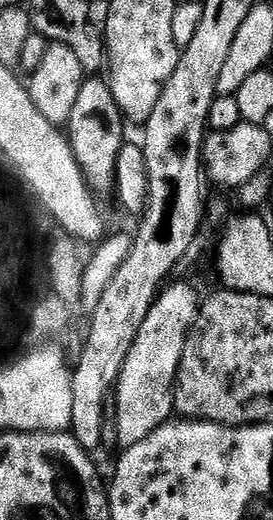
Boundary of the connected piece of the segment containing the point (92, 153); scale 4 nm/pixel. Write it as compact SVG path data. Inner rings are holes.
M103 77L84 78L81 93L77 93L77 102L73 105L73 113L69 113L65 131L77 165L87 179L87 186L100 196L111 195L116 190L115 170L118 167L118 155L125 144L123 127L125 120L111 92L110 82Z

